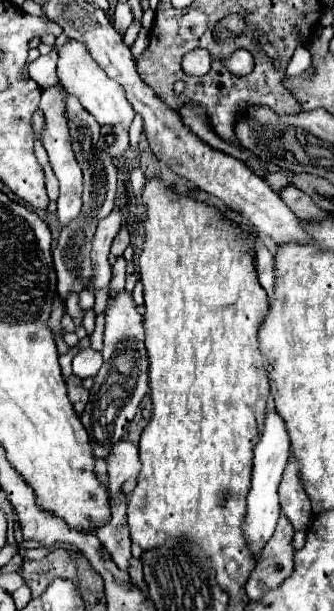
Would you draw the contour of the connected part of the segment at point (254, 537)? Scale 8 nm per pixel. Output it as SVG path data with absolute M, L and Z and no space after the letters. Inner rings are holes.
M268 413L266 415L266 423L264 423L264 433L258 441L258 445L254 447L254 469L252 469L252 489L248 493L248 513L244 517L244 537L246 537L246 545L252 551L254 561L258 561L260 551L264 549L264 545L268 543L268 539L274 533L278 515L280 515L280 503L278 503L278 485L290 455L290 441L288 441L288 433L286 433L286 425L282 421L280 415L276 413Z

